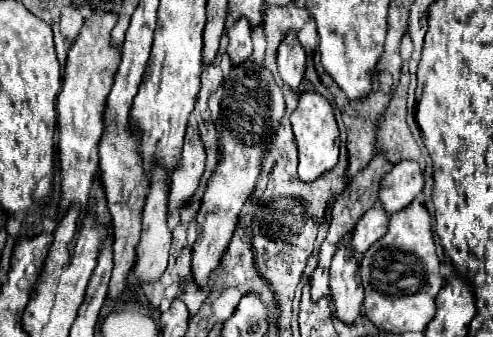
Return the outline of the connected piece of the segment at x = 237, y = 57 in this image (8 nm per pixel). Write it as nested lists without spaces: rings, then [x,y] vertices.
[[[240,18],[234,26],[226,30],[226,36],[230,38],[228,54],[232,58],[232,64],[240,64],[252,56],[252,40],[250,40],[250,22],[246,18]]]

